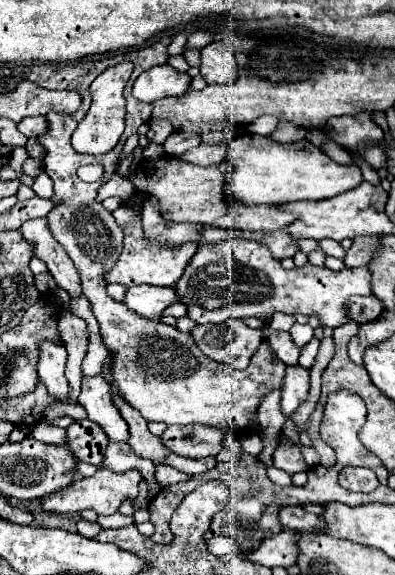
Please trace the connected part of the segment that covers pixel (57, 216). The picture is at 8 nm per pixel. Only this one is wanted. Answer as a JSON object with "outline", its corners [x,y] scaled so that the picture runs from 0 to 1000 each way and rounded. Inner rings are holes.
{"outline":[[[408,63],[392,70],[392,80],[332,87],[316,94],[291,94],[281,101],[261,101],[246,108],[195,108],[185,115],[165,111],[104,111],[104,115],[68,115],[63,118],[63,139],[78,139],[119,157],[185,157],[205,163],[205,184],[185,198],[165,195],[129,195],[119,202],[124,209],[124,230],[99,240],[99,250],[114,257],[114,299],[129,306],[139,320],[139,341],[134,348],[149,348],[149,355],[124,369],[124,400],[134,414],[165,431],[175,449],[185,452],[190,466],[205,473],[205,497],[210,511],[230,525],[230,539],[251,560],[261,598],[291,612],[286,633],[281,633],[281,668],[286,675],[316,692],[337,710],[357,717],[357,723],[372,734],[418,734],[418,737],[519,737],[519,741],[554,741],[580,748],[620,748],[635,737],[635,727],[666,692],[686,678],[706,678],[716,671],[716,630],[691,619],[681,609],[681,598],[666,595],[656,609],[641,616],[635,633],[620,643],[590,643],[575,633],[549,633],[544,626],[529,626],[494,598],[484,581],[453,577],[443,567],[408,563],[403,557],[377,557],[362,550],[347,550],[337,539],[327,539],[316,529],[291,525],[271,511],[266,477],[286,466],[296,456],[296,445],[311,435],[311,400],[291,390],[291,379],[281,369],[256,362],[246,355],[246,330],[291,303],[296,278],[306,271],[316,243],[347,230],[347,223],[382,205],[382,181],[357,181],[332,167],[337,139],[372,118],[403,115],[423,108],[423,80],[433,66]],[[301,108],[337,108],[337,129],[332,143],[316,150],[316,174],[322,174],[322,202],[316,202],[316,230],[296,250],[296,261],[266,271],[205,271],[185,264],[180,254],[180,233],[190,230],[195,216],[215,205],[230,163],[225,150],[261,122],[281,118]],[[210,285],[256,285],[266,292],[266,310],[246,320],[220,320],[195,306],[195,292]]]}

